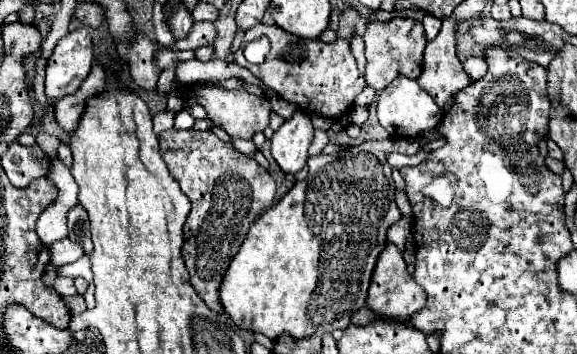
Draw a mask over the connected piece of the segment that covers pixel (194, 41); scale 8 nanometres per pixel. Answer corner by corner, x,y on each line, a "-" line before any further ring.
202,21
202,23
196,23
192,27
192,31
186,39
176,41
174,49
196,49
196,47
202,47
202,45
212,47
216,37
218,37
218,31
216,31
214,23
212,21

